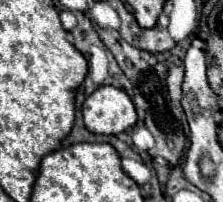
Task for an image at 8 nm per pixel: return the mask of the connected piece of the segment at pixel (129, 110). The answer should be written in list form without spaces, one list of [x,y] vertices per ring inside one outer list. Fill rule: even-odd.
[[[99,86],[83,102],[85,128],[93,134],[127,132],[137,122],[137,112],[131,98],[115,86]]]

